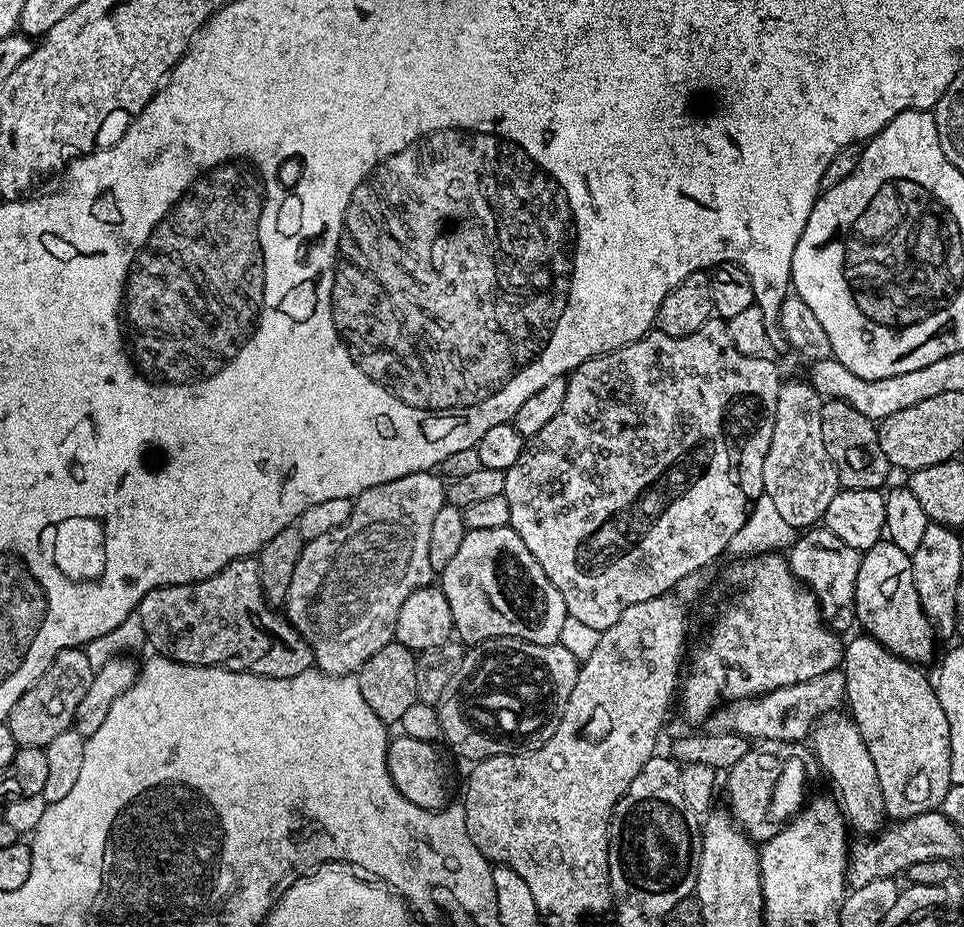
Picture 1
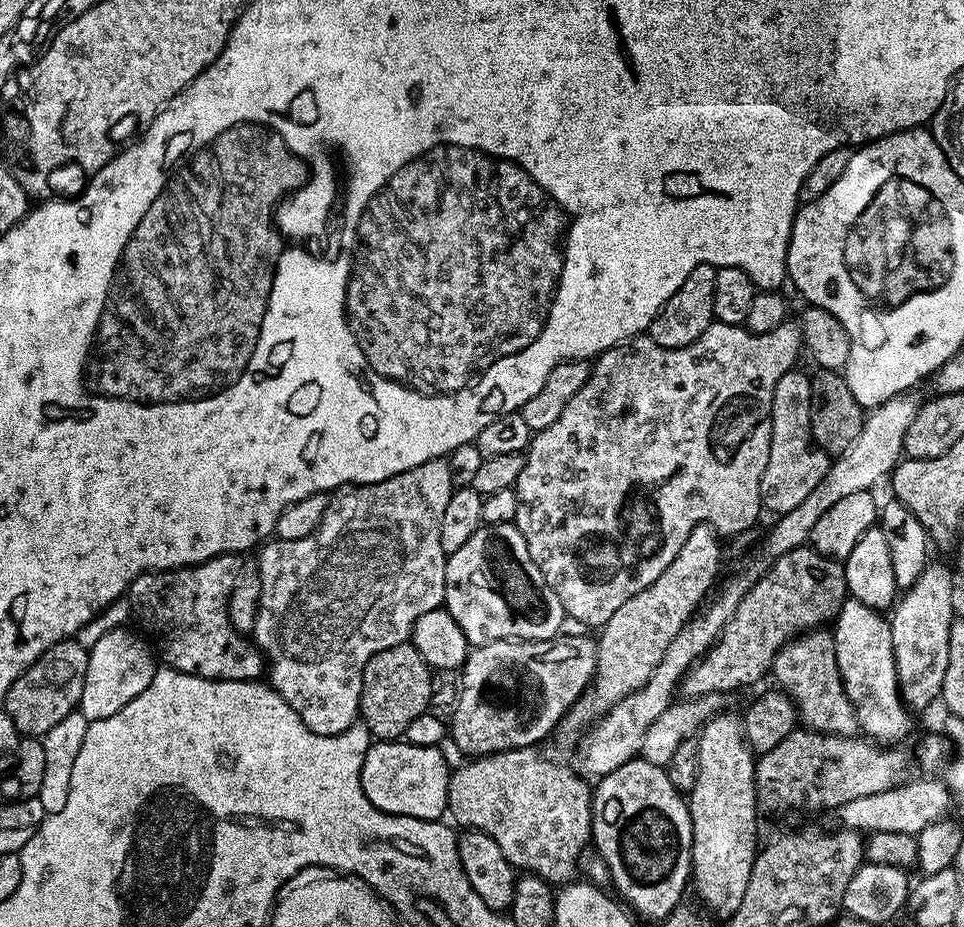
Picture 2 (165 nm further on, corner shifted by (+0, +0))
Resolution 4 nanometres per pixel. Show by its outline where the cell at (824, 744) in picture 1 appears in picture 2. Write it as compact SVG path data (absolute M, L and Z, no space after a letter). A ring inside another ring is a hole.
M809 630L783 644L772 659L770 672L776 675L780 683L777 685L796 703L799 719L811 731L837 736L854 736L860 732L856 711L840 677L831 631Z

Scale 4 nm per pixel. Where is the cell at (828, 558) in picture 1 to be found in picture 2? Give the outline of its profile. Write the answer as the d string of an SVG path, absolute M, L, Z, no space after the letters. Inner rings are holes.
M811 546L795 548L771 561L738 604L734 618L726 624L719 640L682 681L685 697L711 692L731 694L756 684L771 669L772 659L783 644L797 636L835 621L848 596L848 583L841 561L818 554Z

